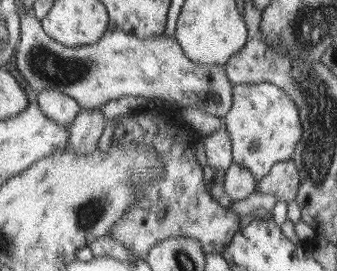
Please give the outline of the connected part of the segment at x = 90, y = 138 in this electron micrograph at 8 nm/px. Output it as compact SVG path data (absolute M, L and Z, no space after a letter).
M79 107L78 114L70 125L70 139L66 148L80 155L88 155L97 147L106 118L100 113L99 107L92 107L91 111L83 109L84 107Z

